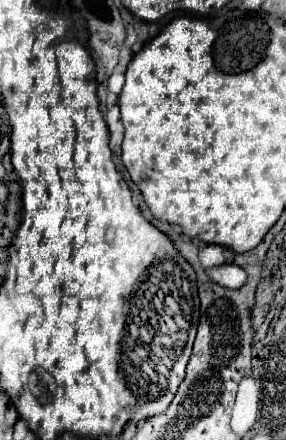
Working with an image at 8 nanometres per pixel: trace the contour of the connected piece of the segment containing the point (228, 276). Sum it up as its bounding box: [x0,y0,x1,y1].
[208,265,246,289]

